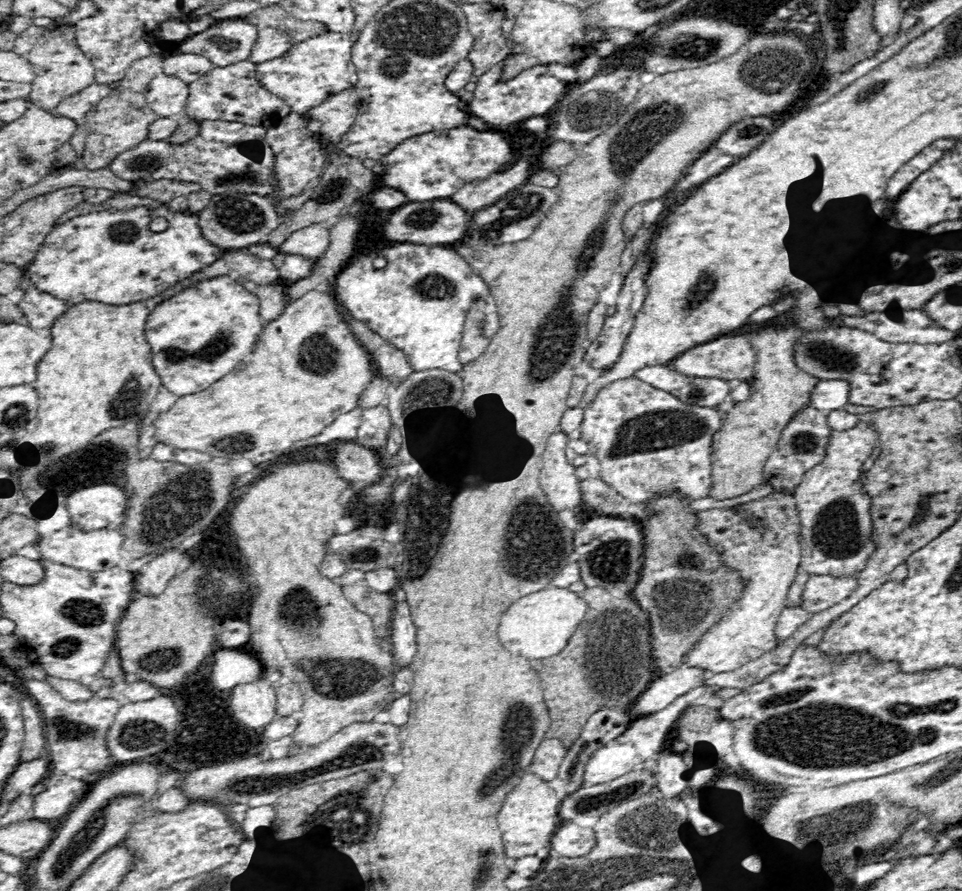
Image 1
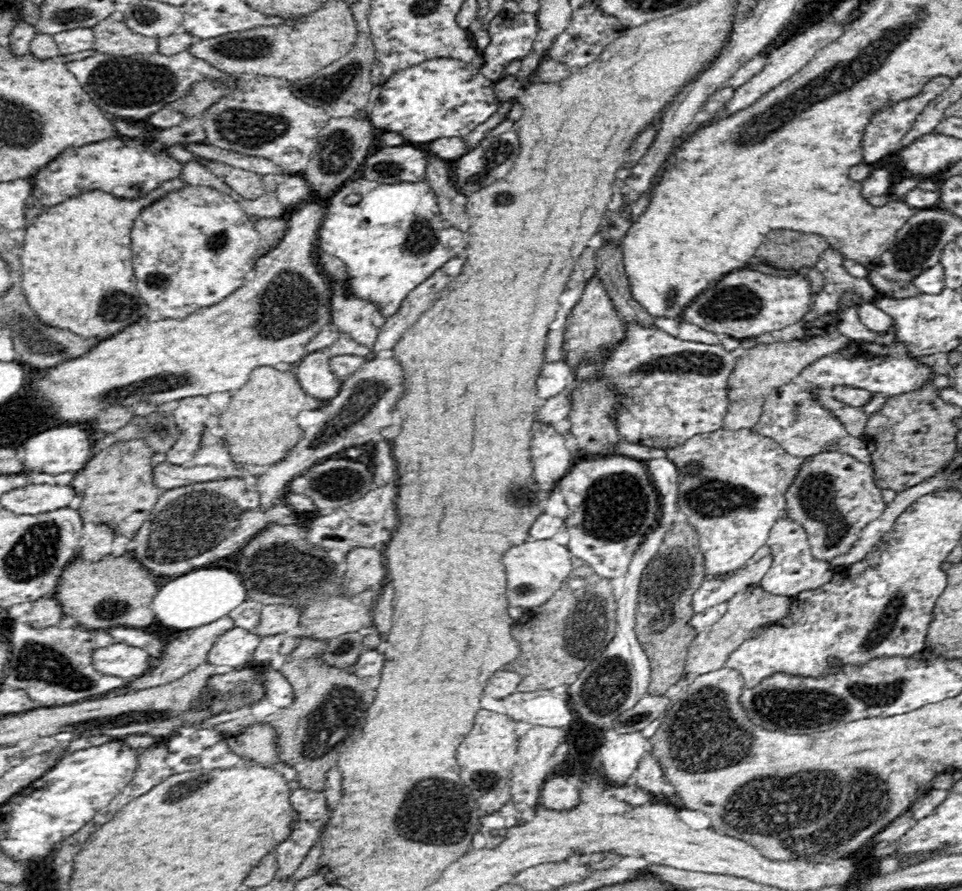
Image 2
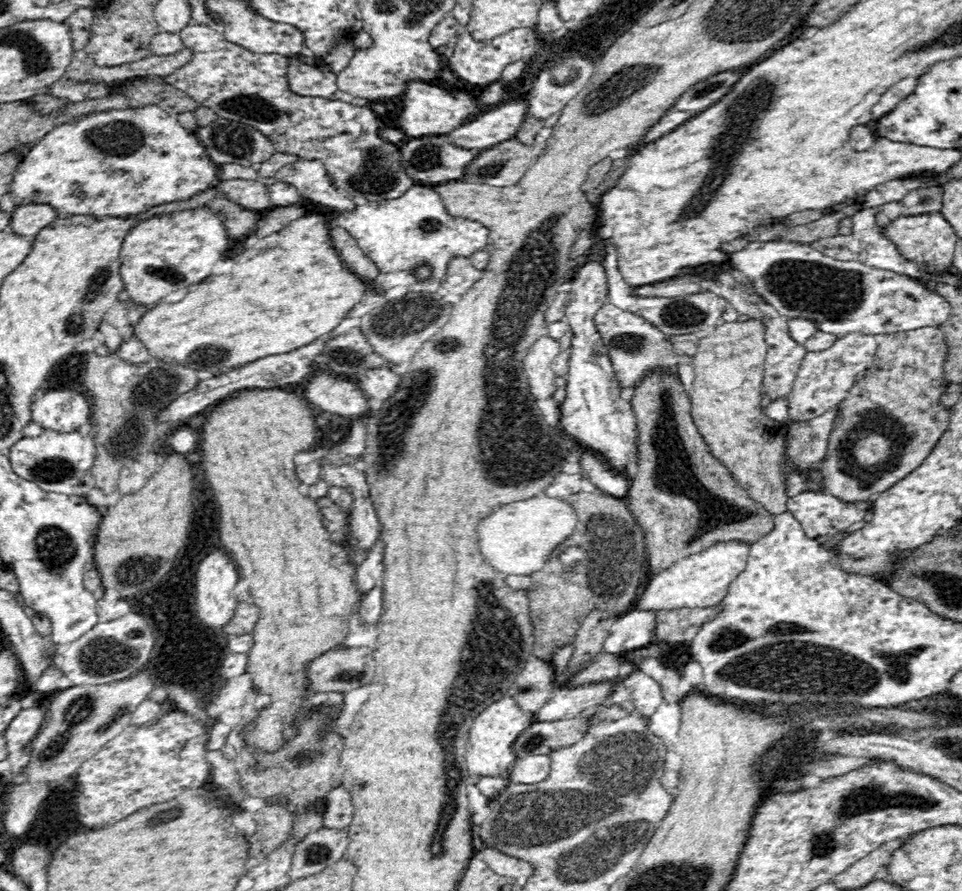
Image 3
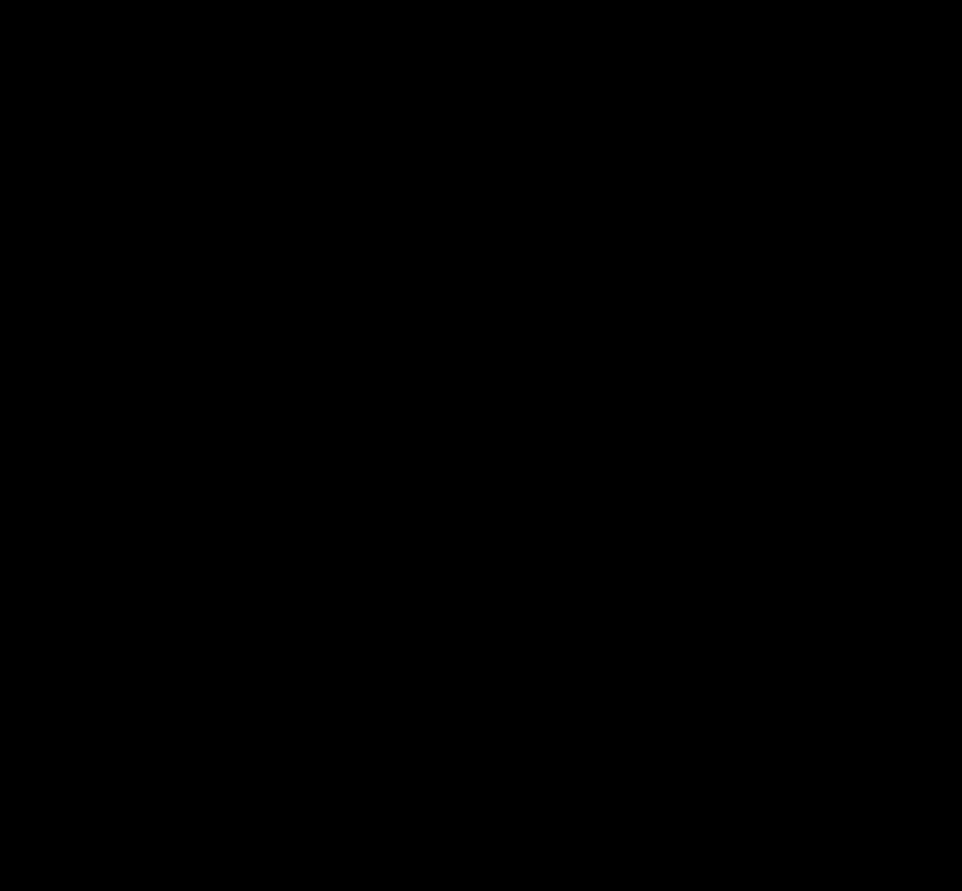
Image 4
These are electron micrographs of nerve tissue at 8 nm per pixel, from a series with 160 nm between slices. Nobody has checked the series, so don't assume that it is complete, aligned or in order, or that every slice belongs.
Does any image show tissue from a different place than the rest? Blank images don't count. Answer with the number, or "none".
none

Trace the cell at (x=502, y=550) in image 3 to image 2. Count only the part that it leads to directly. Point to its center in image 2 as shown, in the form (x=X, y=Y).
(x=537, y=570)

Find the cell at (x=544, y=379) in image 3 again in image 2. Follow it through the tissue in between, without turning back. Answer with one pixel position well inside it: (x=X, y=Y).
(x=551, y=460)

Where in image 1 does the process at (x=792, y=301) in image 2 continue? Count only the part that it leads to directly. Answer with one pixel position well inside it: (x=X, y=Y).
(x=733, y=359)

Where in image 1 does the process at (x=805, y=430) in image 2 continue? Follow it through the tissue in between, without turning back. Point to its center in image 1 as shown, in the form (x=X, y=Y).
(x=804, y=443)

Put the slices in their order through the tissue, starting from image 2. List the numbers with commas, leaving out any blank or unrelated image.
2, 1, 3

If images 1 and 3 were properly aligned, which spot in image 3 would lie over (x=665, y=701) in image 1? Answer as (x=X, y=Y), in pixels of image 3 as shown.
(x=652, y=633)

